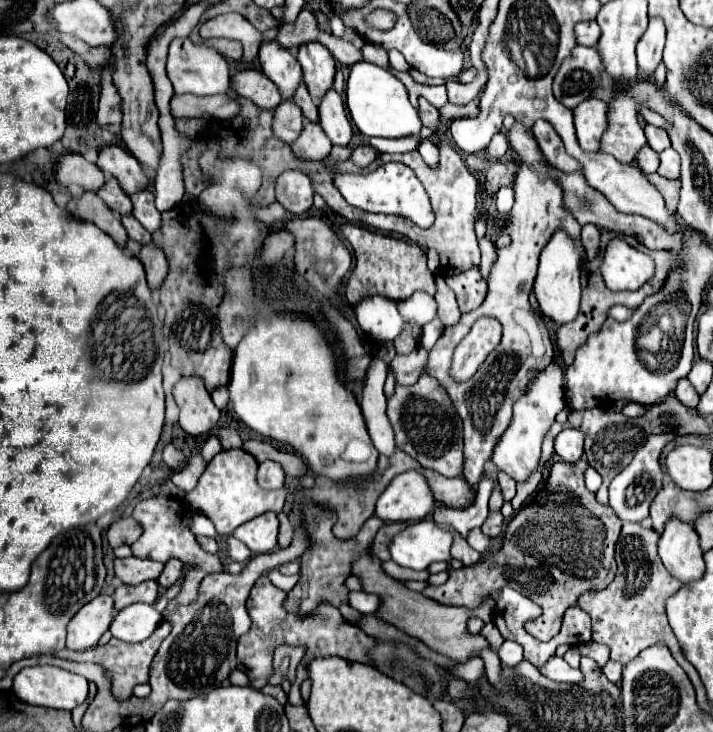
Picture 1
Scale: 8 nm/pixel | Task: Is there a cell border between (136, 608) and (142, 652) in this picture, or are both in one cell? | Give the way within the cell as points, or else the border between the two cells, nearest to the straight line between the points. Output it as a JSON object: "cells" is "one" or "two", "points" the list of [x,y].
{"cells":"two","points":[[113,638],[130,644],[142,643],[145,639],[151,637],[155,629],[161,624],[161,621],[164,620]]}

